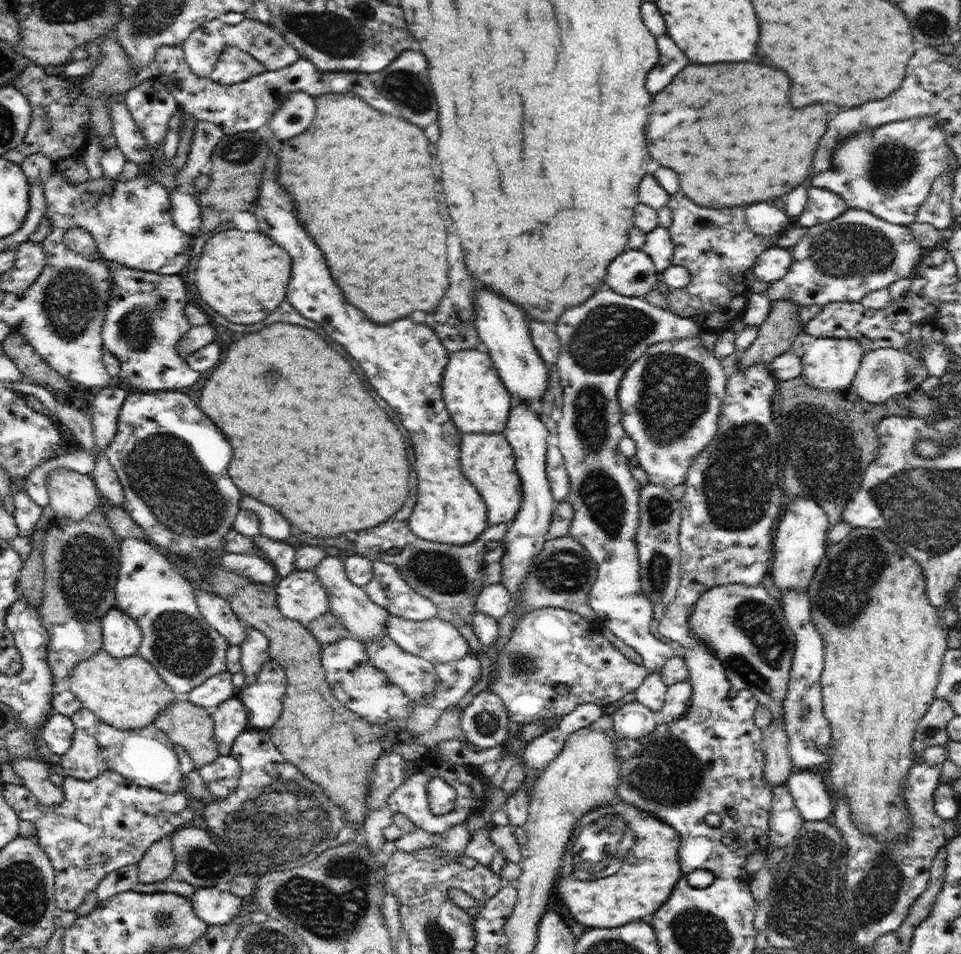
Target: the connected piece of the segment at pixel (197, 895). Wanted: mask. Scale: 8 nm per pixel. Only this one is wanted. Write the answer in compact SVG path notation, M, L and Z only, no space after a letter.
M200 887L195 889L191 901L198 918L210 926L232 923L241 911L243 898L227 887Z

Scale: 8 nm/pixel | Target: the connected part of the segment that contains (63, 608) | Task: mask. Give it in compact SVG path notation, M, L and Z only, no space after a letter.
M99 512L90 513L81 521L58 518L58 522L44 535L43 561L45 585L38 611L44 628L49 634L48 660L53 675L53 683L60 684L70 676L74 666L84 659L90 659L103 648L101 631L102 617L115 606L115 586L119 575L122 537L111 529L107 517Z

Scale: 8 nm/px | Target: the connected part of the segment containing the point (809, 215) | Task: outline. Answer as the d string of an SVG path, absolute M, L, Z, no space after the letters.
M810 188L808 199L802 214L798 215L802 227L810 228L819 223L833 221L842 215L847 206L841 197L830 190L822 188Z

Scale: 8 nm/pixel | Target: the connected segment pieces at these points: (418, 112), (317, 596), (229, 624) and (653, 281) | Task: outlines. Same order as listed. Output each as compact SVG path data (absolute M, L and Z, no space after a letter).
M410 48L401 52L395 61L386 66L384 70L369 73L378 92L382 92L386 98L392 98L392 102L398 106L402 116L420 128L426 128L430 122L436 122L436 118L438 118L438 104L434 98L432 84L428 80L426 66L428 66L428 62L424 60L424 56L418 50L414 52L414 48Z
M314 570L292 571L273 585L280 612L302 626L329 612L329 596Z
M202 589L195 592L195 597L204 620L226 638L229 646L241 646L246 642L244 622L235 615L226 599Z
M627 246L608 266L605 283L620 295L642 299L657 285L658 278L650 256Z

